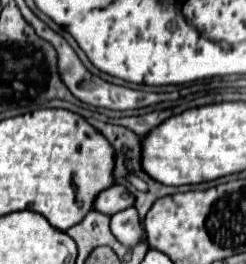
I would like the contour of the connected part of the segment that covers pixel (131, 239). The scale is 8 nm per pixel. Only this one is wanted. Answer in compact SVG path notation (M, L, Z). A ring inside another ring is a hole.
M126 208L118 214L114 214L112 220L110 220L110 228L112 228L112 234L126 248L134 248L146 238L146 230L140 222L140 216L138 216L136 208Z

